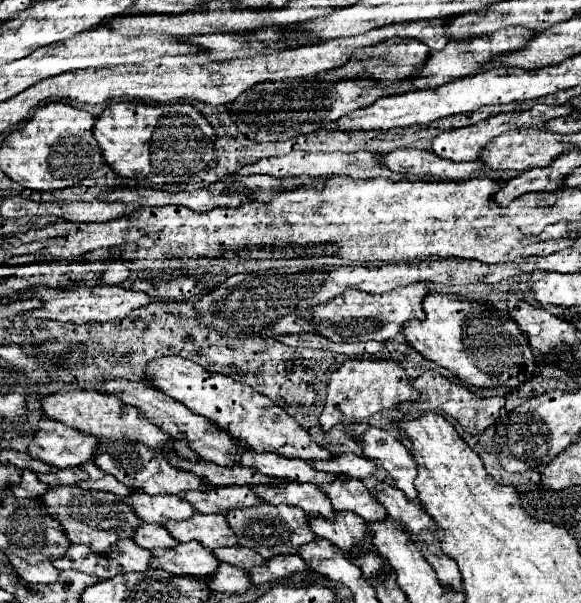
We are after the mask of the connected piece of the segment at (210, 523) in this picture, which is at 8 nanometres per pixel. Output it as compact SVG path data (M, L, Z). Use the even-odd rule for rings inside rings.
M195 512L189 520L167 522L165 530L169 532L171 538L175 538L179 542L197 540L209 550L237 544L235 542L235 534L231 532L231 528L229 528L229 524L227 524L223 514L201 514L201 512Z

